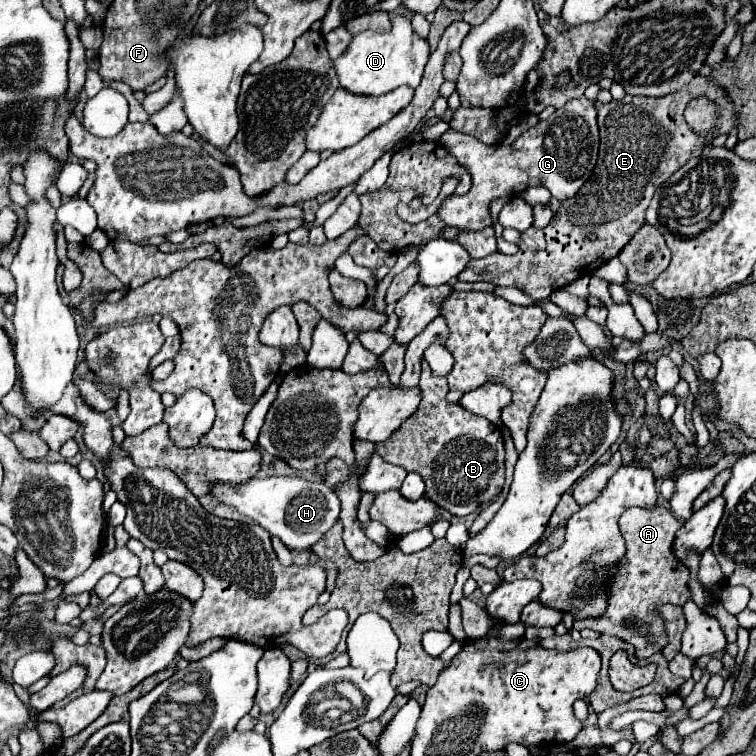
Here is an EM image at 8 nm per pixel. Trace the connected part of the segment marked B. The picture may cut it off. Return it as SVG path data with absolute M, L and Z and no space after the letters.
M422 359L422 377L420 377L420 395L422 401L418 405L418 411L384 443L378 443L374 447L374 453L378 453L386 463L394 463L404 467L406 471L418 473L422 479L432 477L434 473L434 489L432 495L438 507L450 511L454 517L470 515L476 507L482 503L498 497L504 485L504 441L502 433L496 425L490 421L462 409L458 403L446 401L446 393L450 391L446 377L434 377L430 365L426 359Z

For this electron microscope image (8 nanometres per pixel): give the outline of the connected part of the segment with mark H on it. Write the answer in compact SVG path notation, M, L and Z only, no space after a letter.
M268 477L250 479L242 485L214 485L210 495L224 505L262 525L270 535L276 535L290 549L310 549L336 521L340 501L336 493L322 481L304 481L298 477Z

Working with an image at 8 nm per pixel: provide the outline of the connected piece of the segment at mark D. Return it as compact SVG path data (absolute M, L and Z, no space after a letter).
M398 15L392 21L390 33L364 31L354 35L348 49L338 59L334 59L334 69L338 73L338 83L342 89L348 89L354 95L378 97L400 85L416 89L420 85L420 77L428 61L428 55L428 43L412 33L410 21L404 15Z

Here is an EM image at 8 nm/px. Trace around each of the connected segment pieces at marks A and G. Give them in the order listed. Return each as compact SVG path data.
M632 507L630 511L626 511L620 517L620 531L626 539L626 555L618 565L618 575L612 579L610 583L610 605L608 611L602 617L596 619L582 619L574 623L574 629L582 631L582 629L594 629L598 633L606 633L606 635L614 635L626 643L630 643L630 631L620 627L620 623L624 619L636 619L636 621L644 621L646 619L656 619L654 623L660 621L662 629L664 621L656 615L658 605L664 603L672 603L672 605L684 605L686 601L692 599L690 589L688 589L688 569L674 557L672 553L672 541L676 531L682 527L684 523L680 519L676 519L666 507L654 507L654 509L640 509L640 507Z
M586 97L568 101L562 109L556 109L548 119L522 133L510 147L484 145L478 139L458 131L446 131L440 141L444 141L444 149L452 153L458 159L458 163L470 171L472 189L462 197L448 197L440 205L438 215L442 221L446 221L446 225L476 231L492 223L488 205L494 197L518 195L520 191L532 185L546 187L552 193L552 197L560 201L578 193L578 189L588 181L590 173L594 171L598 157L596 109L594 101Z

